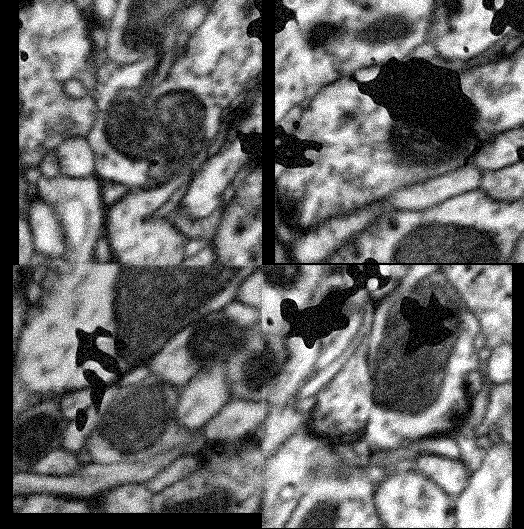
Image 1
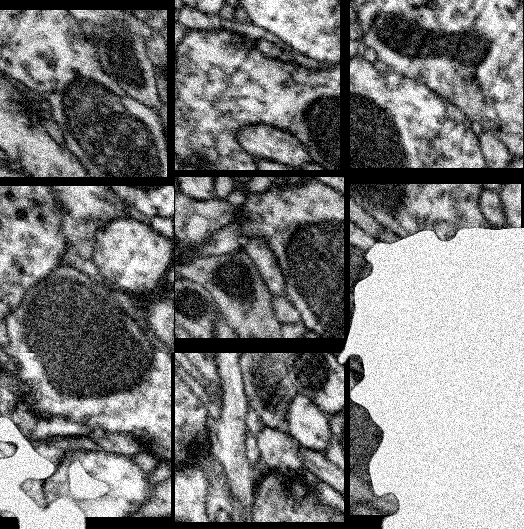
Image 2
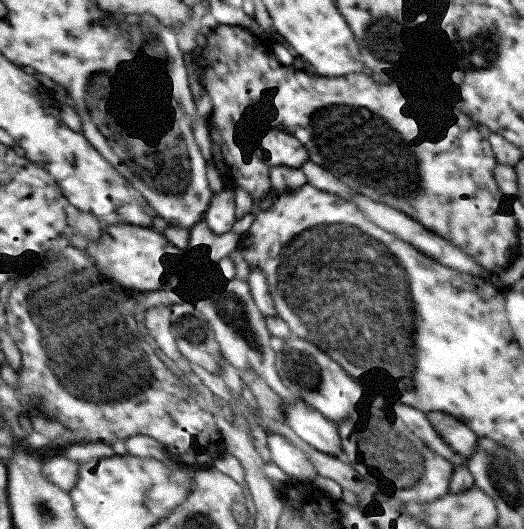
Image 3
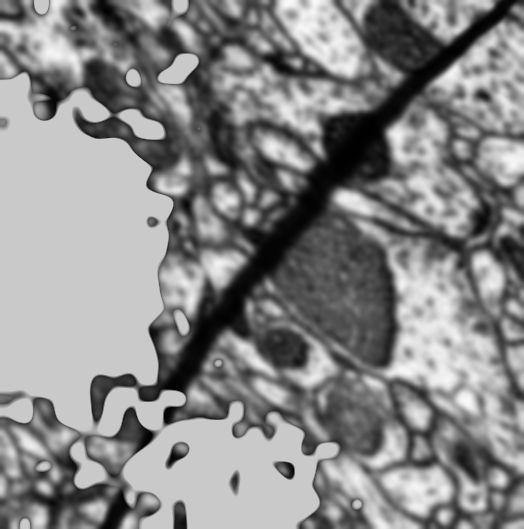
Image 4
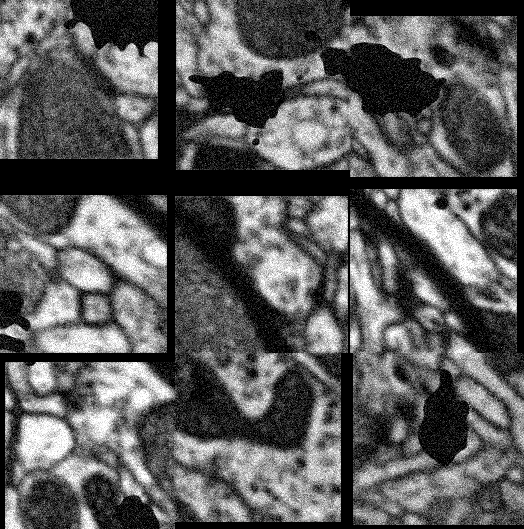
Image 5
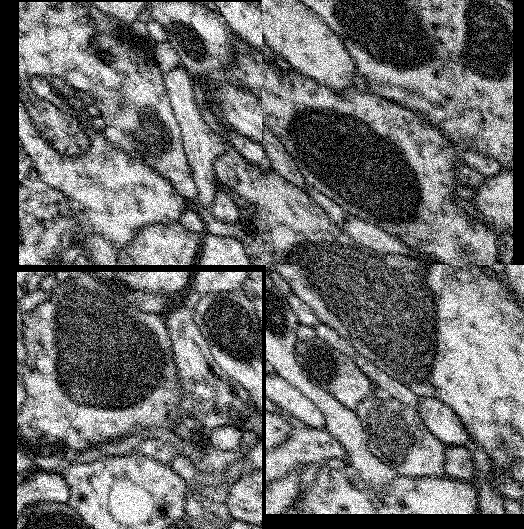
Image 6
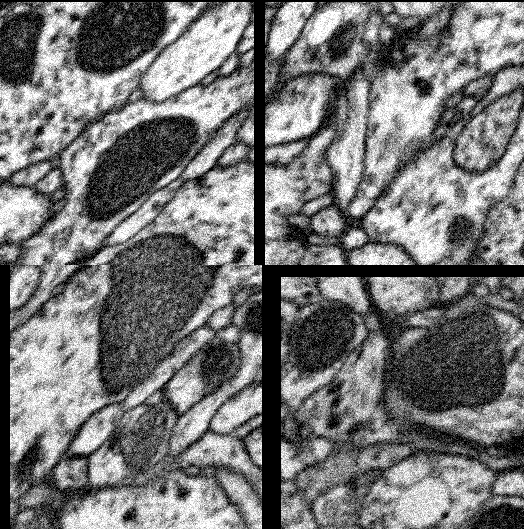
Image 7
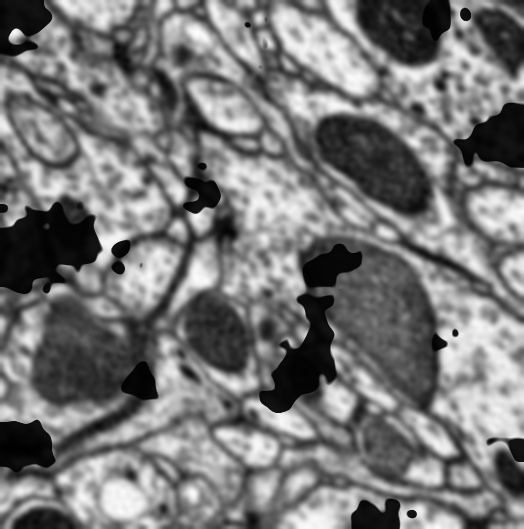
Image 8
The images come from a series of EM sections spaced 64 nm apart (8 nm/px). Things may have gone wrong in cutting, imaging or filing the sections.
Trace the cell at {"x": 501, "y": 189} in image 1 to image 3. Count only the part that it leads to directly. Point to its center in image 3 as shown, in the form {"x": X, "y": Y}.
{"x": 282, "y": 178}

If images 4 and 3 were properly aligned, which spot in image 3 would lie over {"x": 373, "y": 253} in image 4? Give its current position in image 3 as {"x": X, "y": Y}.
{"x": 401, "y": 275}

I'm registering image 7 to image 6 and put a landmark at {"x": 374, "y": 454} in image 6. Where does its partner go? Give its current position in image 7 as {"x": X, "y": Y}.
{"x": 160, "y": 462}

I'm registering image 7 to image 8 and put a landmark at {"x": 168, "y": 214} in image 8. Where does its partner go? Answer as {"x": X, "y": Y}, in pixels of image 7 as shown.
{"x": 365, "y": 226}

